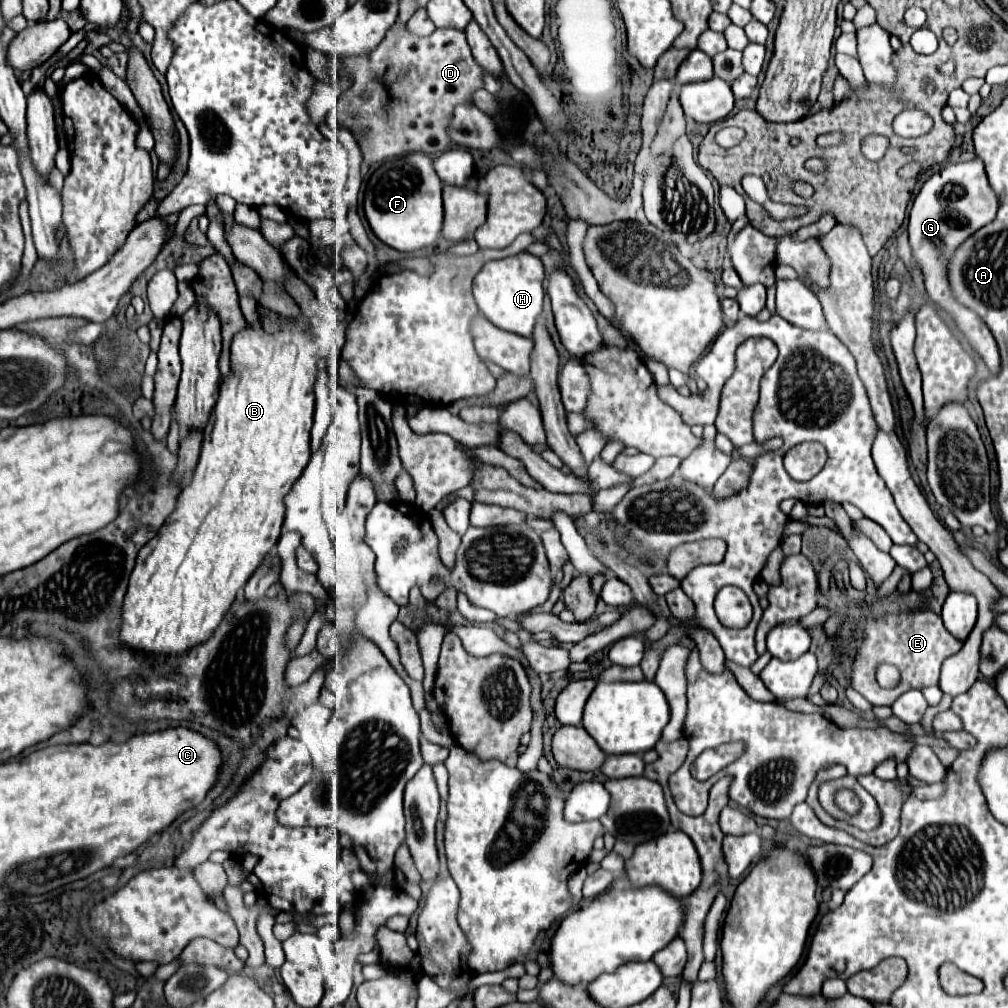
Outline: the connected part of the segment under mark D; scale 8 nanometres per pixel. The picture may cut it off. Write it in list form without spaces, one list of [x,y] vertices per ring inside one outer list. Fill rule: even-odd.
[[[395,24],[379,44],[379,50],[373,50],[367,58],[341,62],[353,78],[351,90],[341,98],[351,104],[337,104],[333,114],[343,128],[353,130],[363,126],[359,146],[369,164],[407,156],[409,152],[439,154],[455,146],[445,132],[453,108],[457,104],[469,104],[471,94],[483,86],[483,70],[471,56],[465,32],[457,28],[437,28],[427,38],[415,38],[407,34],[405,26]],[[363,92],[371,94],[371,98],[359,98]],[[355,114],[361,118],[355,120]]]

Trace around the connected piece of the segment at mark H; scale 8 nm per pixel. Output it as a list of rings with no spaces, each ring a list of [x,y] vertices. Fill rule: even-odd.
[[[519,252],[503,260],[489,260],[483,264],[473,280],[473,298],[483,316],[497,328],[531,336],[543,312],[543,278],[545,274],[541,260],[529,252]]]

